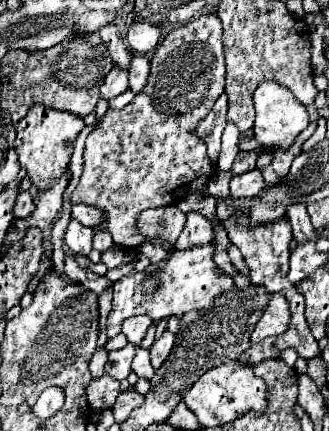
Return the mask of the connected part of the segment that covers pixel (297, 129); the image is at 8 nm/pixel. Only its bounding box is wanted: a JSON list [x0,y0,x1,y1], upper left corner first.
[254,82,310,150]

